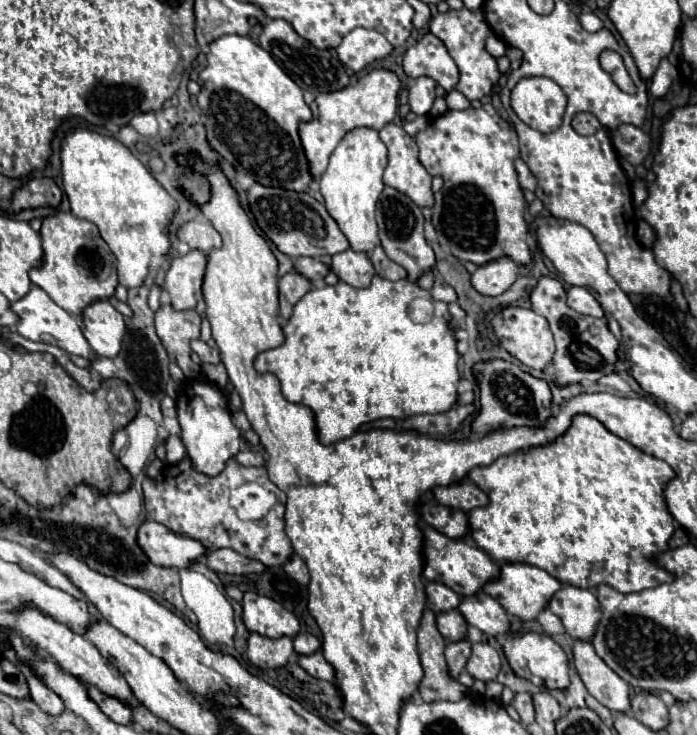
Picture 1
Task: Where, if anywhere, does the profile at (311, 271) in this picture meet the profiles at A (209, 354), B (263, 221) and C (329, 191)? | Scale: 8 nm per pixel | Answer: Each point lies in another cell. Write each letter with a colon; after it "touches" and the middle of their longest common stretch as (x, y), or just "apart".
A: apart
B: touches (308, 256)
C: apart

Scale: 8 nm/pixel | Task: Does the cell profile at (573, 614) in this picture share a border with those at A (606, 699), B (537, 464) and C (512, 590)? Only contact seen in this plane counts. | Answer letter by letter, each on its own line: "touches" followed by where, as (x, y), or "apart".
A: touches (581, 639)
B: touches (578, 587)
C: touches (553, 595)

